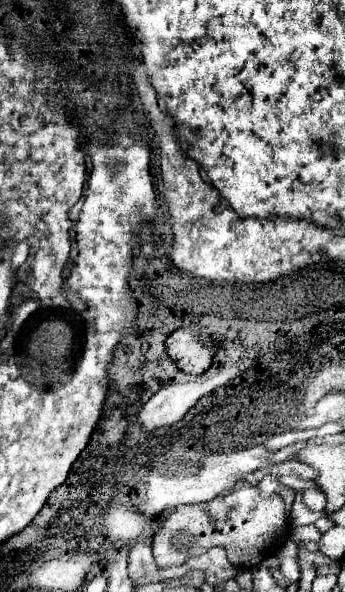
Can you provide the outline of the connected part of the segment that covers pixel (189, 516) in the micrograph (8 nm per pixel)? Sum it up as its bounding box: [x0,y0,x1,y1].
[153,484,287,568]

